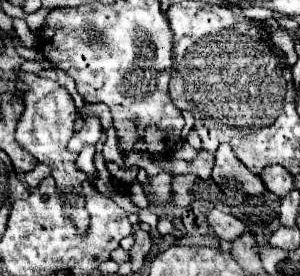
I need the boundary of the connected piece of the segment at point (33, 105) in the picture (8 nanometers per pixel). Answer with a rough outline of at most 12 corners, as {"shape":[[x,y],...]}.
{"shape":[[16,70],[26,110],[16,140],[52,170],[58,192],[82,198],[90,176],[66,150],[78,116],[58,82]]}

